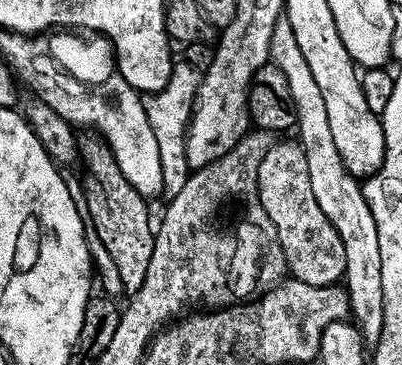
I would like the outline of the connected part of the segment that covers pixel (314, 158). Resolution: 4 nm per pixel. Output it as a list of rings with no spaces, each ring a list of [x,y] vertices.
[[[285,18],[275,26],[275,34],[271,34],[269,58],[274,66],[283,70],[283,78],[287,78],[287,86],[291,90],[291,98],[295,98],[296,139],[305,151],[311,191],[315,194],[315,202],[319,202],[319,210],[327,214],[331,226],[335,226],[339,238],[343,238],[343,287],[349,293],[349,311],[361,332],[361,339],[366,345],[372,346],[377,343],[383,330],[383,281],[379,275],[379,234],[375,231],[375,218],[371,218],[371,206],[367,206],[367,198],[359,180],[344,168],[334,136],[331,135],[322,92],[319,91],[318,83],[299,50],[295,33]]]

